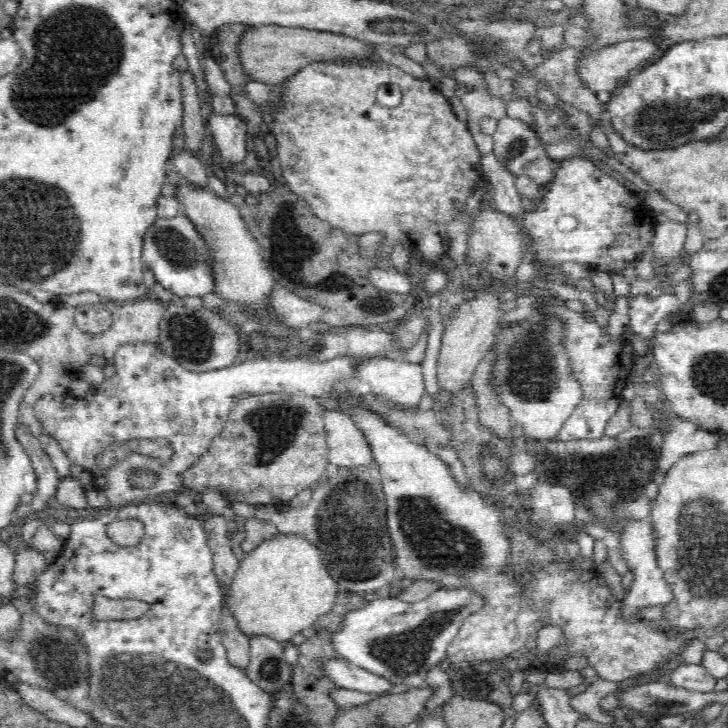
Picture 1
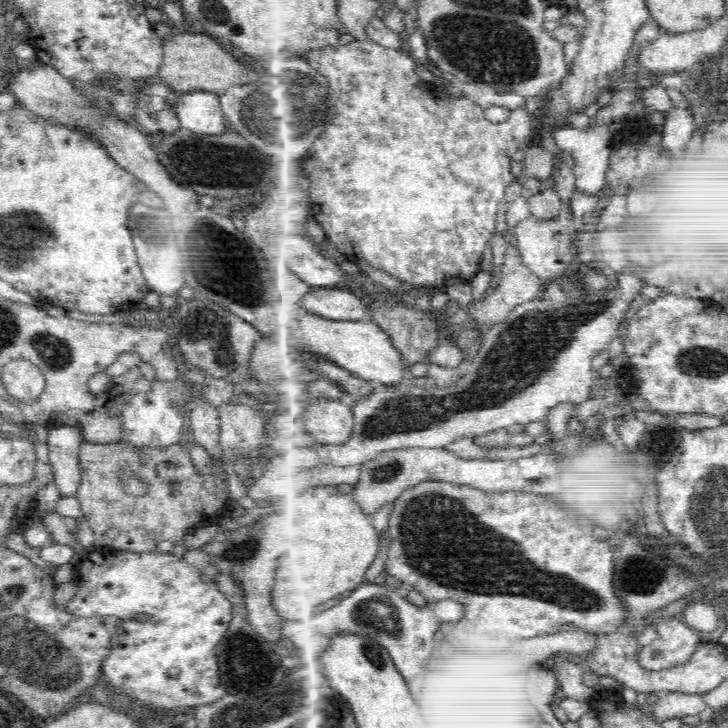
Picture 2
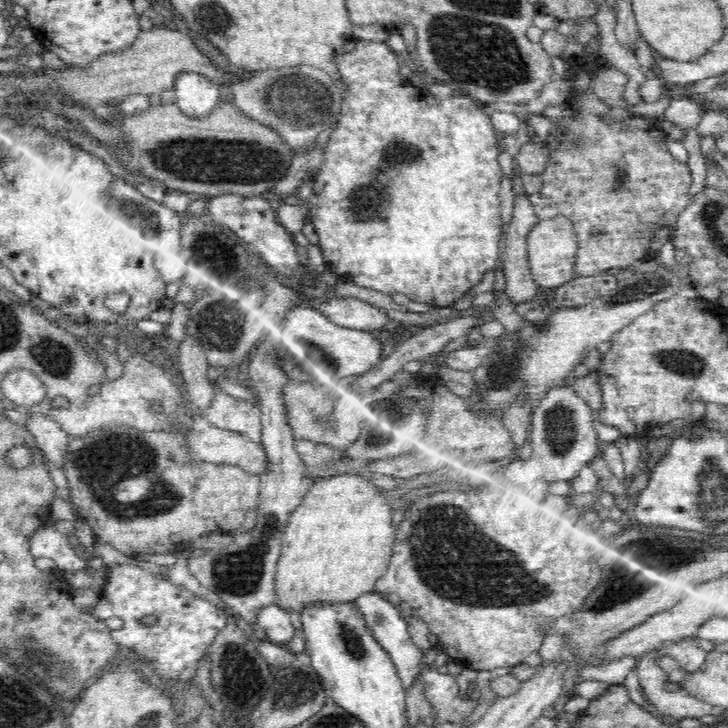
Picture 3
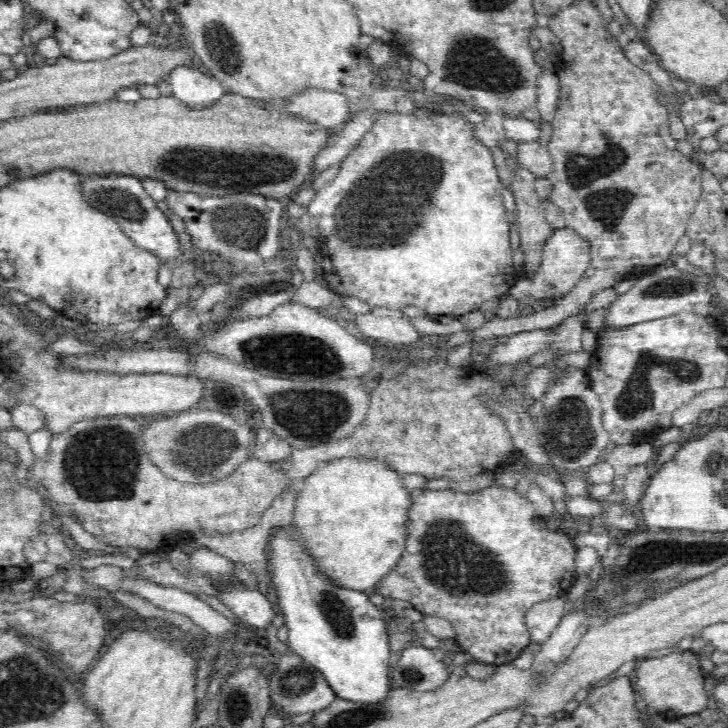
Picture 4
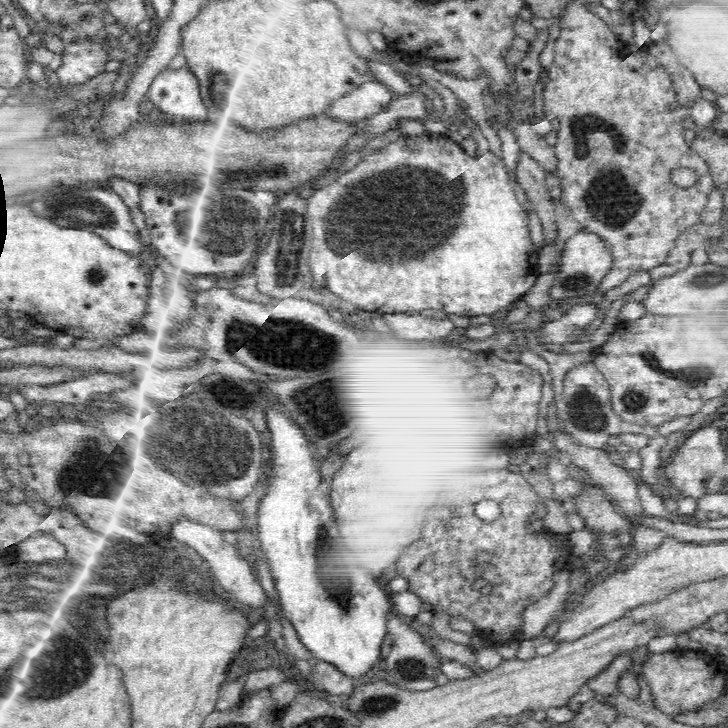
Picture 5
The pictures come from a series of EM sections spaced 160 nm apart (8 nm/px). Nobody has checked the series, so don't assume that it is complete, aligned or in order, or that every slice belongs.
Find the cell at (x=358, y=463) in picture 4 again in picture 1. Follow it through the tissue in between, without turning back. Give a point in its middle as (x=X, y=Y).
(x=281, y=588)

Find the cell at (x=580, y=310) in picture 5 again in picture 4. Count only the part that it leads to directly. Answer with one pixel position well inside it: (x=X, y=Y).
(x=567, y=337)

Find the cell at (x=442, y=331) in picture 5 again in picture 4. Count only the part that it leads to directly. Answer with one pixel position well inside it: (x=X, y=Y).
(x=377, y=325)

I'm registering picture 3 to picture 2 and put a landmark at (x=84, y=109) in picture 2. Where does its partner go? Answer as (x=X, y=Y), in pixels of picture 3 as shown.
(x=79, y=105)

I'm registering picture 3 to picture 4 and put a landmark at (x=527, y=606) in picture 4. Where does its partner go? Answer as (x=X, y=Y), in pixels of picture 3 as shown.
(x=531, y=609)

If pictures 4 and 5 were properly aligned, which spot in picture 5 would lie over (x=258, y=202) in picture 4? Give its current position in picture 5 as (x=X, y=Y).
(x=248, y=200)

